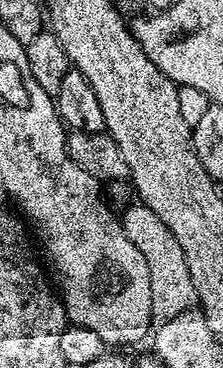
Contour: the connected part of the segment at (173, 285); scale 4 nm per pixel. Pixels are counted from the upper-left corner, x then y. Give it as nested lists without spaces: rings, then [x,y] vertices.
[[[132,202],[126,211],[122,212],[121,222],[123,231],[141,249],[141,257],[145,257],[145,265],[149,265],[149,285],[153,305],[151,306],[152,320],[162,321],[177,317],[177,313],[192,310],[193,281],[189,277],[189,269],[185,265],[185,253],[181,253],[181,245],[177,245],[177,237],[165,229],[165,221],[153,213],[144,203]]]

